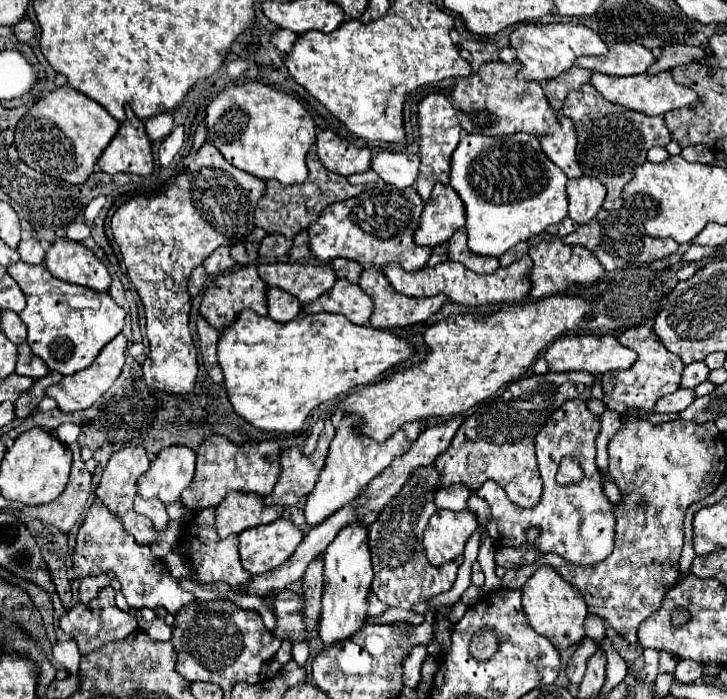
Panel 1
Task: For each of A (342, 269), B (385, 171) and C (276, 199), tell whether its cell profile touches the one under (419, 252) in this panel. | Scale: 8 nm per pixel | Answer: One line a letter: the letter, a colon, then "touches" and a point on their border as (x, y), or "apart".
A: touches (348, 259)
B: touches (398, 188)
C: touches (333, 203)

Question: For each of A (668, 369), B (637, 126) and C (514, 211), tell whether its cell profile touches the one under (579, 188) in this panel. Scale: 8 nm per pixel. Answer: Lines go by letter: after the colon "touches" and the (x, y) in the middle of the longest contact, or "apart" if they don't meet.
A: apart
B: touches (600, 183)
C: touches (566, 197)

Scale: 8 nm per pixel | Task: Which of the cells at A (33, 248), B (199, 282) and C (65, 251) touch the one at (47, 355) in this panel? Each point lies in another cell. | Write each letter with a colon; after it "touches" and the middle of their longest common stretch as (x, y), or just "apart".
A: touches (31, 263)
B: apart
C: touches (71, 283)

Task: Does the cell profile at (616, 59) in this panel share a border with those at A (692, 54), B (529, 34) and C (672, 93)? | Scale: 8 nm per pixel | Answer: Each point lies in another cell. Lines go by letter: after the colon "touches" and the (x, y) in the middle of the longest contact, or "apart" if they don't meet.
A: touches (653, 63)
B: touches (592, 56)
C: touches (619, 75)

